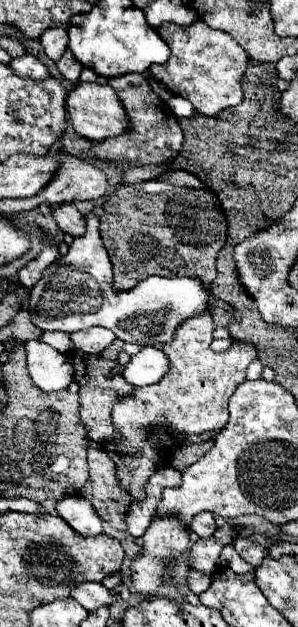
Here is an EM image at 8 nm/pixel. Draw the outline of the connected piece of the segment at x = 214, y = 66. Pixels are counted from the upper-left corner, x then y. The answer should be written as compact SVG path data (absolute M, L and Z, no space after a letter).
M196 20L186 28L168 22L158 28L158 34L172 50L166 64L150 66L150 74L162 86L172 94L190 100L192 106L206 116L216 116L220 110L242 102L240 80L248 64L248 54L234 38L230 38L230 34L212 30L202 20Z

